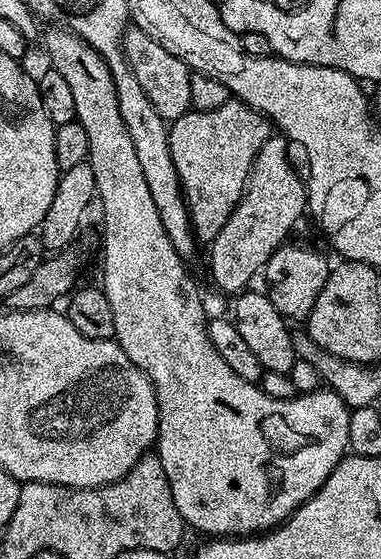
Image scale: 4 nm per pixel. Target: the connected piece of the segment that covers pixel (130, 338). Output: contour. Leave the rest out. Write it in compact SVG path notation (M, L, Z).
M50 25L45 28L46 55L50 58L49 66L64 82L69 85L74 104L76 105L76 122L84 125L84 133L88 137L88 160L92 169L92 177L96 177L97 206L102 206L102 280L100 286L106 292L108 305L112 305L112 317L114 318L114 339L124 349L128 361L145 371L150 378L150 384L154 386L156 401L158 402L158 438L156 440L156 454L160 465L164 465L164 477L168 477L168 485L172 489L172 501L176 501L176 509L180 509L180 517L187 528L195 527L203 531L206 537L249 537L261 535L265 532L275 530L280 524L286 522L289 517L304 501L308 501L328 481L332 469L336 469L338 462L347 454L350 442L348 441L348 417L351 408L329 389L319 389L305 393L295 394L293 399L277 399L268 397L268 393L262 391L261 386L256 383L244 381L224 362L224 357L216 353L212 341L208 337L208 314L206 307L202 304L202 295L194 284L192 276L186 272L187 265L184 259L178 255L173 248L172 241L168 241L168 233L164 233L164 221L160 221L160 213L156 209L156 203L152 201L152 193L148 190L148 181L144 181L144 169L140 169L140 161L136 158L136 148L132 146L132 137L128 137L128 129L124 125L124 117L120 117L120 101L118 90L114 85L114 78L106 63L100 57L88 41L84 41L76 33L66 30L65 27Z

